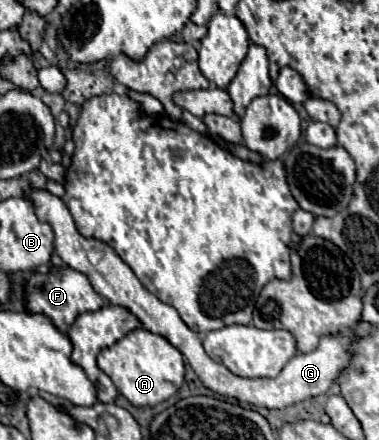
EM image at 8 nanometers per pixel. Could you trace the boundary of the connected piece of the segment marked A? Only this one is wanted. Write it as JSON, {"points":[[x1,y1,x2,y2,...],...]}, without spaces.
{"points":[[148,329,130,331,124,339,100,351,98,367,112,379,118,393,122,393,136,407,154,407,170,399,184,383,182,353,162,335,150,333]]}

